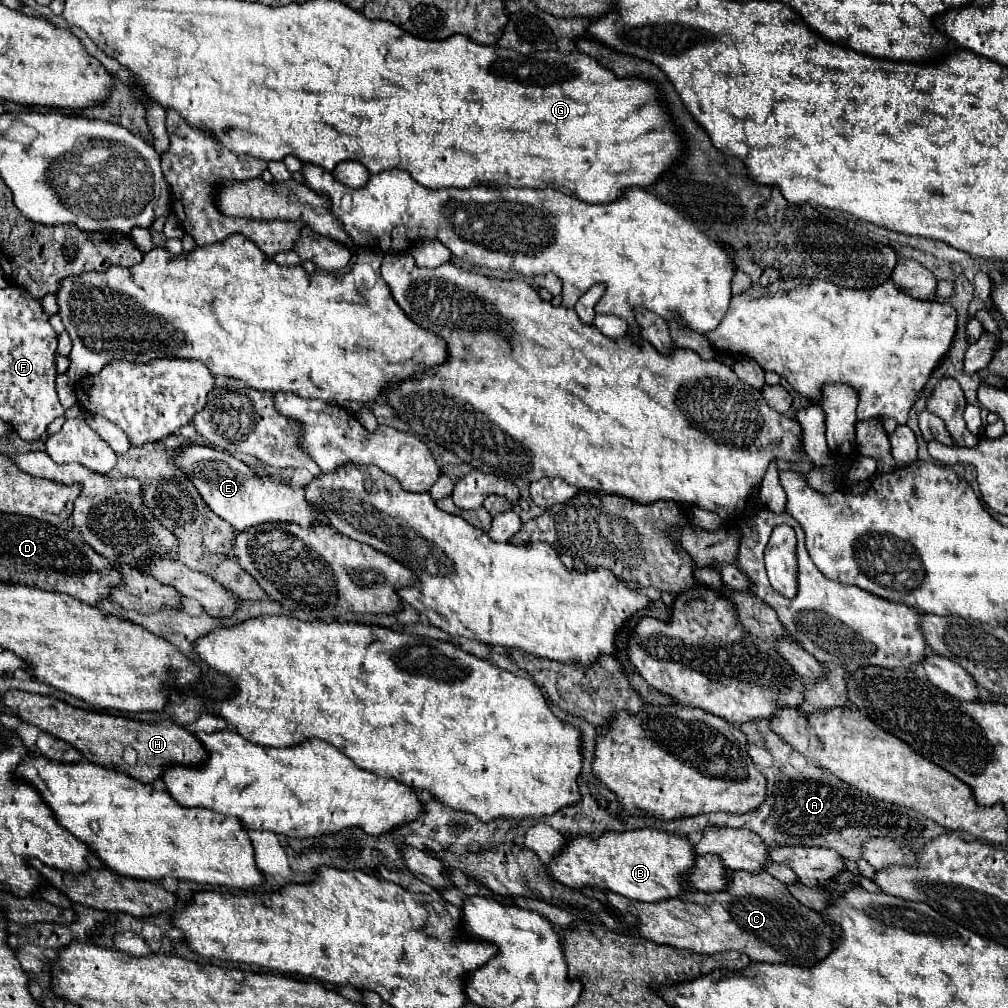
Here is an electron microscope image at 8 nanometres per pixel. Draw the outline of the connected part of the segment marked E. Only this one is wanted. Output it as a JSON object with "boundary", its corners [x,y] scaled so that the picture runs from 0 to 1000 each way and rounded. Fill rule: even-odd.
{"boundary":[[[181,442],[179,450],[175,452],[175,460],[187,468],[208,506],[212,506],[238,528],[264,518],[290,518],[302,524],[321,520],[319,508],[304,496],[302,482],[294,486],[284,478],[272,478],[268,472],[256,472],[246,460],[238,458],[226,448],[218,448],[206,442]]]}

